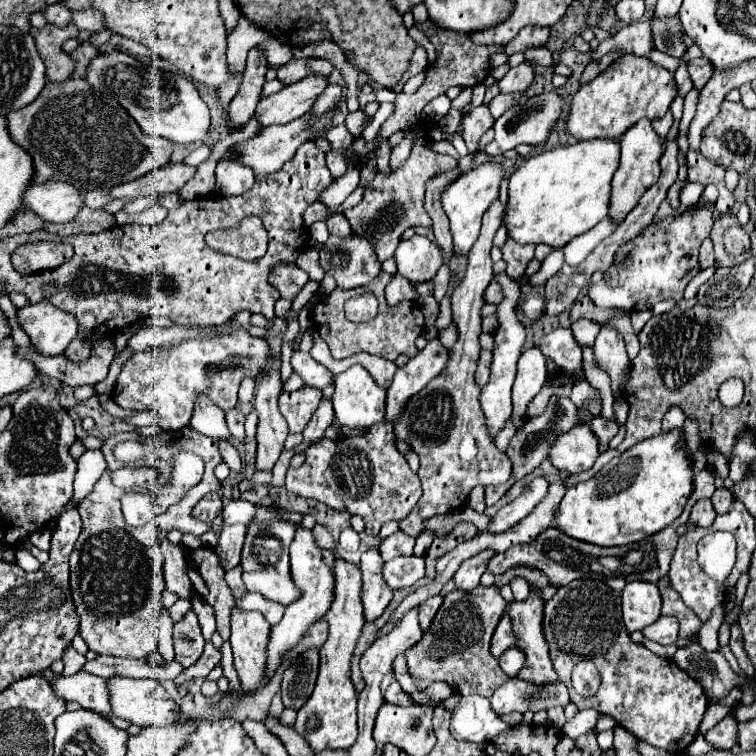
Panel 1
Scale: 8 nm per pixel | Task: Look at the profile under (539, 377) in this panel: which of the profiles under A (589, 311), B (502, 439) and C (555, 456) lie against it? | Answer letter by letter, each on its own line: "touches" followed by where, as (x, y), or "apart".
A: apart
B: touches (513, 423)
C: apart

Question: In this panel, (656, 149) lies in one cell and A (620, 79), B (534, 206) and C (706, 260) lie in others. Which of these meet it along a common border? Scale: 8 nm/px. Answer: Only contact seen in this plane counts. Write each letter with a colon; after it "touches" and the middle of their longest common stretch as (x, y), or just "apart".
A: touches (633, 125)
B: touches (613, 175)
C: apart

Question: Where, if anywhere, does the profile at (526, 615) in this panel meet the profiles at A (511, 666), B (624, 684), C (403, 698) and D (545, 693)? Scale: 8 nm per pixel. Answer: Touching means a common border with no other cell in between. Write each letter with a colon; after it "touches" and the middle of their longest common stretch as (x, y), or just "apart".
A: touches (524, 660)
B: touches (547, 643)
C: apart
D: touches (534, 684)

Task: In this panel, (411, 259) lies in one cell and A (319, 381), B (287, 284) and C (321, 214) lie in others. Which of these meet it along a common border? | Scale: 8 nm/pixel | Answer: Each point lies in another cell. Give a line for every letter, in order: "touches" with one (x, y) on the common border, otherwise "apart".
A: apart
B: apart
C: apart

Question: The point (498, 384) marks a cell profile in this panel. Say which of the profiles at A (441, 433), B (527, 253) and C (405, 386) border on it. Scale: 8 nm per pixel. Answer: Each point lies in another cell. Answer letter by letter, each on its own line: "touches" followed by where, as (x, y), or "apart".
A: touches (484, 414)
B: touches (510, 277)
C: apart

